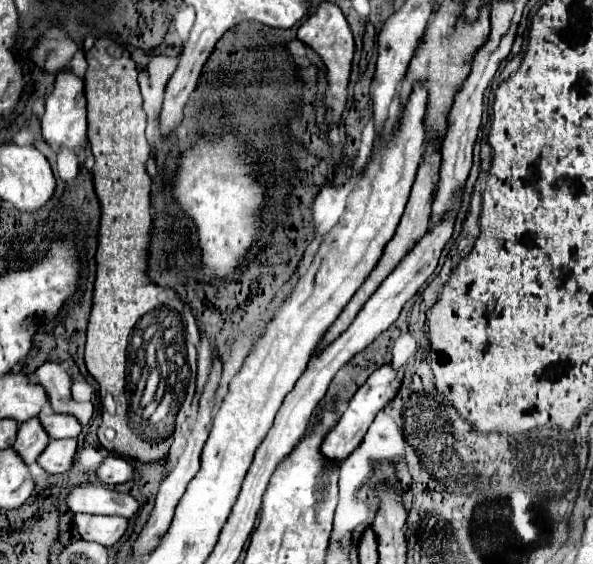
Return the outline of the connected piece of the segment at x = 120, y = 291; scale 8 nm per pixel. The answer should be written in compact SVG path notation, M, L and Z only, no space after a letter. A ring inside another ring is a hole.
M98 40L92 50L86 54L88 70L86 70L86 86L72 72L60 72L56 76L56 86L52 94L46 98L46 112L42 116L42 136L52 150L68 148L72 152L80 152L86 148L86 140L90 140L94 154L94 190L100 200L100 228L98 228L98 250L96 250L96 282L92 296L92 310L86 330L86 352L84 362L90 376L100 386L102 400L102 424L98 428L100 444L106 450L114 450L120 456L128 456L136 462L148 464L166 458L168 448L172 444L172 436L176 430L178 414L186 418L188 408L192 406L194 390L196 390L196 350L188 340L186 322L182 316L182 304L176 300L176 292L170 288L158 286L148 276L148 260L150 260L150 238L152 238L152 212L150 212L150 188L152 178L148 176L146 162L150 154L150 146L144 138L146 130L146 114L142 110L142 96L138 88L138 70L130 60L128 52L116 46L112 40ZM86 100L88 100L88 138L86 138ZM168 402L168 412L162 424L154 424L152 414L160 404ZM104 430L116 430L116 438L108 442L104 438Z

